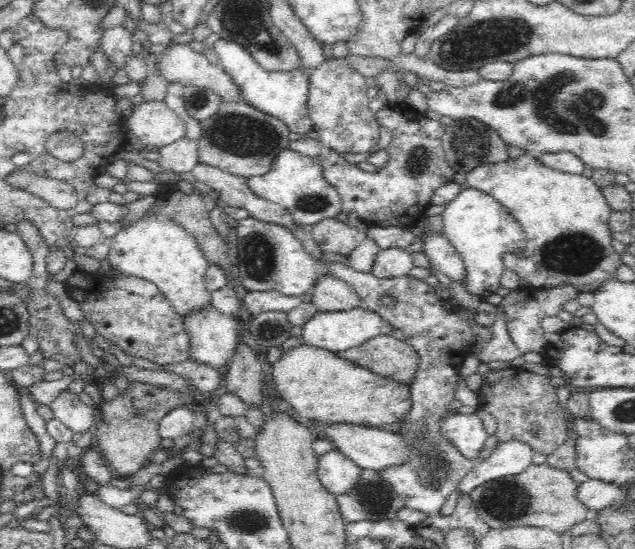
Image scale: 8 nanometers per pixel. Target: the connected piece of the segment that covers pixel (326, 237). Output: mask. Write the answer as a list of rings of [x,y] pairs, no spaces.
[[[324,219],[310,227],[312,238],[322,252],[349,255],[367,237],[365,227],[354,227],[351,223],[337,219]]]

